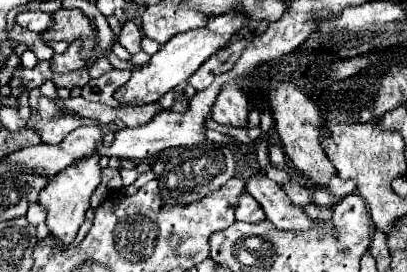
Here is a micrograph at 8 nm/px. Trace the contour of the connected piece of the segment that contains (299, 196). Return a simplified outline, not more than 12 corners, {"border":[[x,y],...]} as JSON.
{"border":[[295,181],[283,185],[287,197],[295,205],[305,207],[313,201],[309,189]]}

